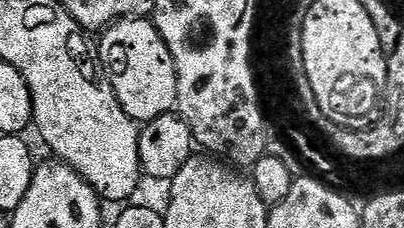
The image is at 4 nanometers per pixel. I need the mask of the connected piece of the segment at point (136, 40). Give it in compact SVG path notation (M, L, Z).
M146 17L120 19L101 32L96 55L124 113L139 125L169 115L178 106L178 74L169 49L153 22Z

